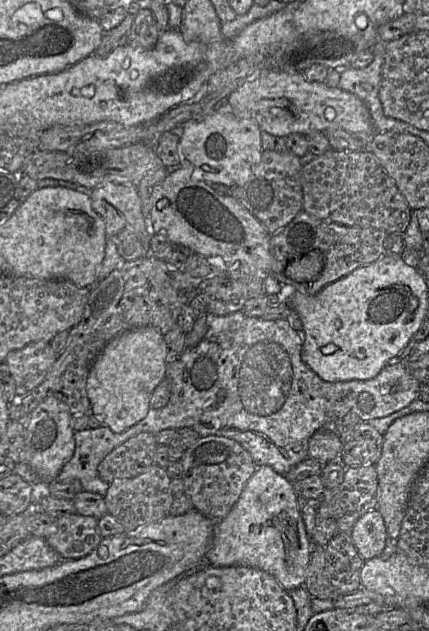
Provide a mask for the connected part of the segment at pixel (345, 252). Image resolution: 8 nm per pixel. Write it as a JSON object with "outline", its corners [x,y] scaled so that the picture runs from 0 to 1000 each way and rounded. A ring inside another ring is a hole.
{"outline":[[[702,334],[664,361],[634,371],[634,434],[655,448],[688,453],[704,464],[739,466],[760,452],[811,436],[839,422],[862,418],[893,406],[935,406],[946,390],[942,369],[914,369],[869,360],[795,357],[737,345]],[[741,396],[755,406],[746,436],[718,448],[692,448],[664,436],[667,422],[683,410],[720,398]]]}

